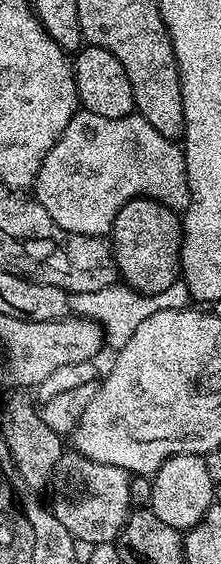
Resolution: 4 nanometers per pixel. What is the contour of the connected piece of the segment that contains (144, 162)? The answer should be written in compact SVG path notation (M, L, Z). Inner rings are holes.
M84 111L74 113L55 147L47 151L39 167L39 175L33 182L32 192L35 200L60 228L100 238L112 234L121 208L137 197L149 197L174 211L184 211L189 207L189 180L182 146L159 135L159 131L155 131L155 127L151 127L151 123L136 112L119 119L107 119L103 115Z

